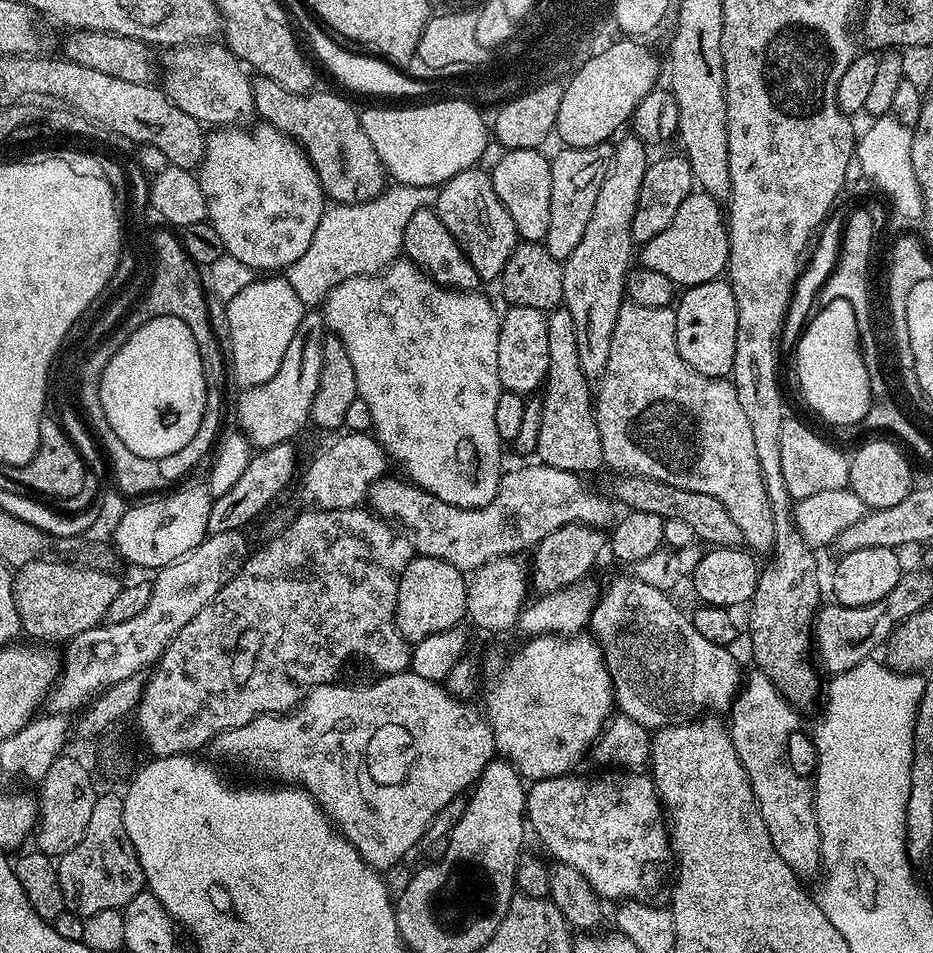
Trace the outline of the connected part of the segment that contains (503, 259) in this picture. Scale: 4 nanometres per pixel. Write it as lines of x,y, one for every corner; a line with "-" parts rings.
478,166
460,171
439,187
434,211
459,242
481,281
499,279
510,254
517,246
518,237
514,230
513,218
507,213
506,206
499,201
498,194
494,191
491,173

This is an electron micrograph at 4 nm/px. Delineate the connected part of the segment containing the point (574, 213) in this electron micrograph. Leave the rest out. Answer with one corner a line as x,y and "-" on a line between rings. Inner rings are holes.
608,142
585,148
564,146
552,160
550,230
546,230
546,238
542,243
558,261
567,260
570,254
574,254
578,242
582,242
582,234
586,234
586,222
590,222
590,214
594,214
594,202
598,202
598,190
602,190
602,182
612,166
613,151
613,145

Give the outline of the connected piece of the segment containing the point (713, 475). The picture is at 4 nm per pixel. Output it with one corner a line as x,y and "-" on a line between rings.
631,302
621,304
618,310
618,320
614,322
614,334
610,338
610,358
606,362
603,376
598,381
598,387
600,390
598,388
594,394
596,425
598,426
598,434
602,438
604,464
607,467
612,467
613,473
654,478
666,482
678,490
694,490
698,494
710,494
714,498
718,498
718,502
722,502
722,506
726,506
730,518
734,518
734,522
738,522
743,543
753,553
771,553
772,547
776,545
772,507
770,506
770,498
766,498
764,475
762,470
758,470
758,453
754,450
754,433
750,431
750,422
742,410
742,402
738,402
736,387
732,385
731,379
698,374
680,357
676,349
676,313
672,308
638,306

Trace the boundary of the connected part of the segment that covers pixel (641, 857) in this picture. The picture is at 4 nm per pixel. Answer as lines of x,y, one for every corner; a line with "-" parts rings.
609,772
612,772
609,776
565,774
535,781
526,792
526,820
559,863
574,866
590,882
597,896
616,902
655,882
656,867
670,856
670,832
651,775

